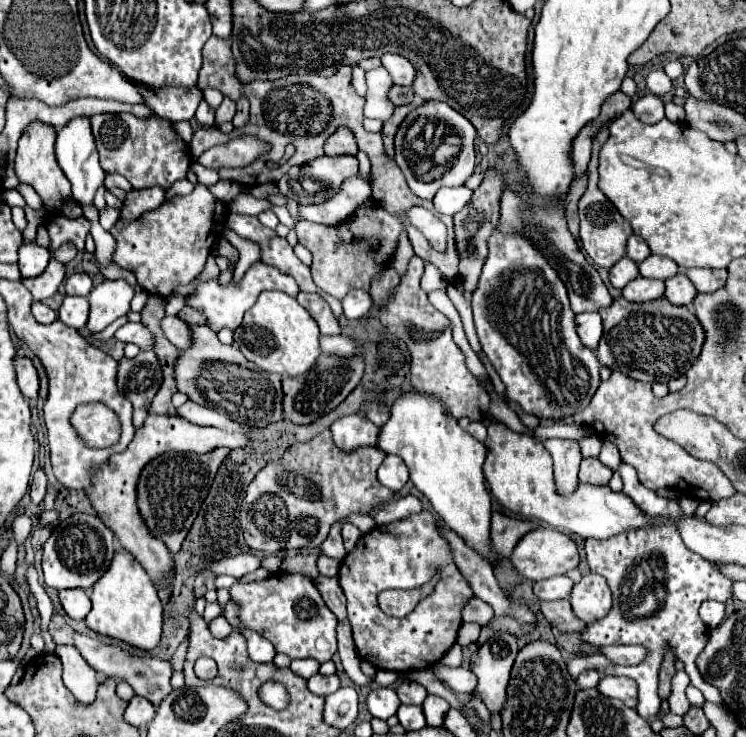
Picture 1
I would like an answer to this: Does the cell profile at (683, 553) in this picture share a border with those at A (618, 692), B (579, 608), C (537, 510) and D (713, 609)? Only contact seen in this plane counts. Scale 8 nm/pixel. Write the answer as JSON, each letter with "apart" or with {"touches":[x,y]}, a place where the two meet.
{"A":{"touches":[637,688]},"B":{"touches":[610,594]},"C":{"touches":[629,528]},"D":{"touches":[699,614]}}

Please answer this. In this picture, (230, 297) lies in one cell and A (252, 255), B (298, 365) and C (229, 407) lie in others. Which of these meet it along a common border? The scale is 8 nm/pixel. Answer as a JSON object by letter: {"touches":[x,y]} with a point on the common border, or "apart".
{"A":{"touches":[245,272]},"B":{"touches":[257,298]},"C":{"touches":[211,329]}}

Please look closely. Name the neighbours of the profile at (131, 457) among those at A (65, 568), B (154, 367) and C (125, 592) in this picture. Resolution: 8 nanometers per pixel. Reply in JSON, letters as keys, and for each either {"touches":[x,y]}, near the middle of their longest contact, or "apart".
{"A":{"touches":[107,526]},"B":{"touches":[143,424]},"C":{"touches":[140,564]}}

